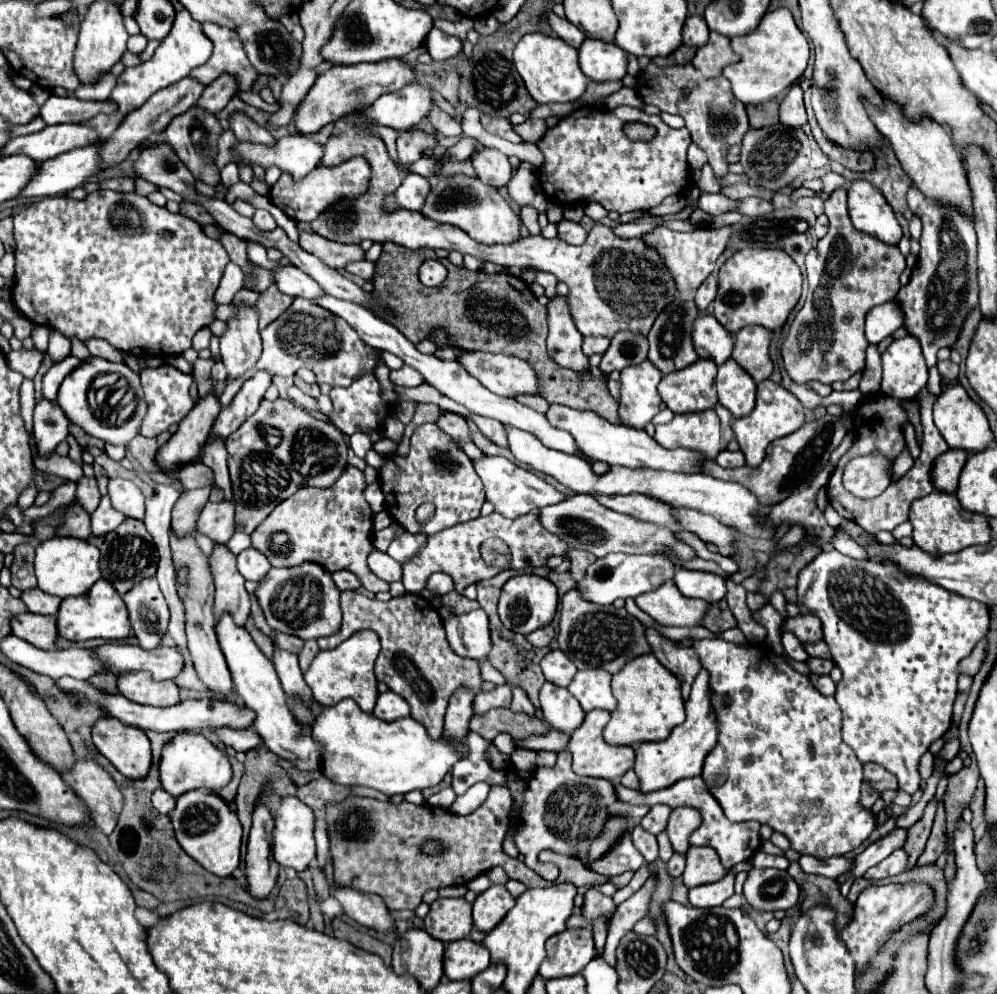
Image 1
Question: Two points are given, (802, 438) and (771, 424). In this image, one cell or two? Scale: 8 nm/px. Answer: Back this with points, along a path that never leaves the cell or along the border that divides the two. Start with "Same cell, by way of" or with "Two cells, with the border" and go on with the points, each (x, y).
Two cells, with the border (746, 464), (751, 467), (761, 465), (765, 460), (766, 450), (773, 441), (791, 435), (808, 420)

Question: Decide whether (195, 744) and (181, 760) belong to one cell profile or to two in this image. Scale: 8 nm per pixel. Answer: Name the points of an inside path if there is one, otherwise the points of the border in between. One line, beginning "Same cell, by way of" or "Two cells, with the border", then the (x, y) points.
Same cell, by way of (190, 753)

